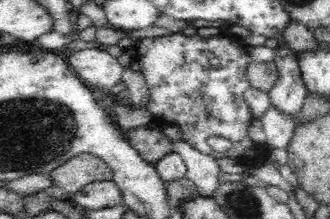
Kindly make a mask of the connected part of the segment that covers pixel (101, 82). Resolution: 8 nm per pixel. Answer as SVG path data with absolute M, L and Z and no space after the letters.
M81 49L67 53L65 56L68 65L73 67L76 76L91 89L117 85L123 79L124 67L117 57L109 55L107 51L97 49Z

